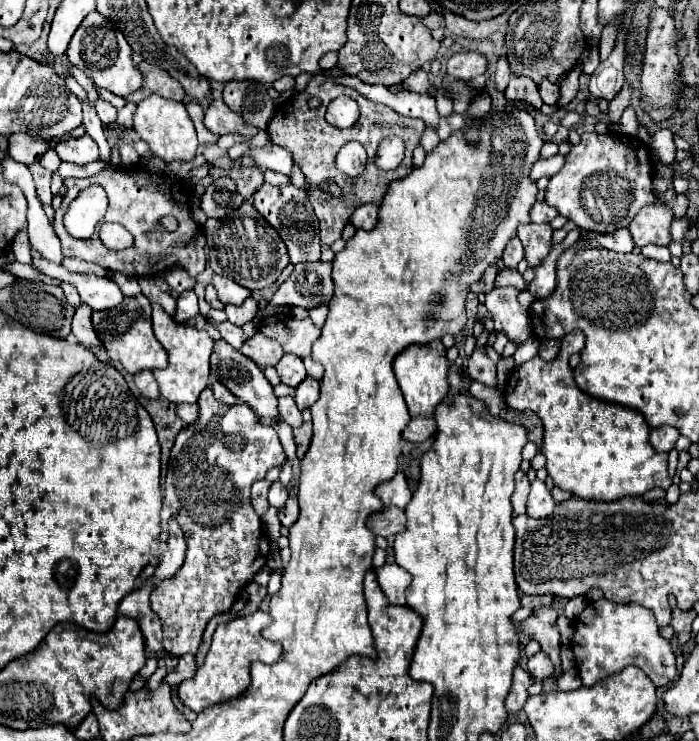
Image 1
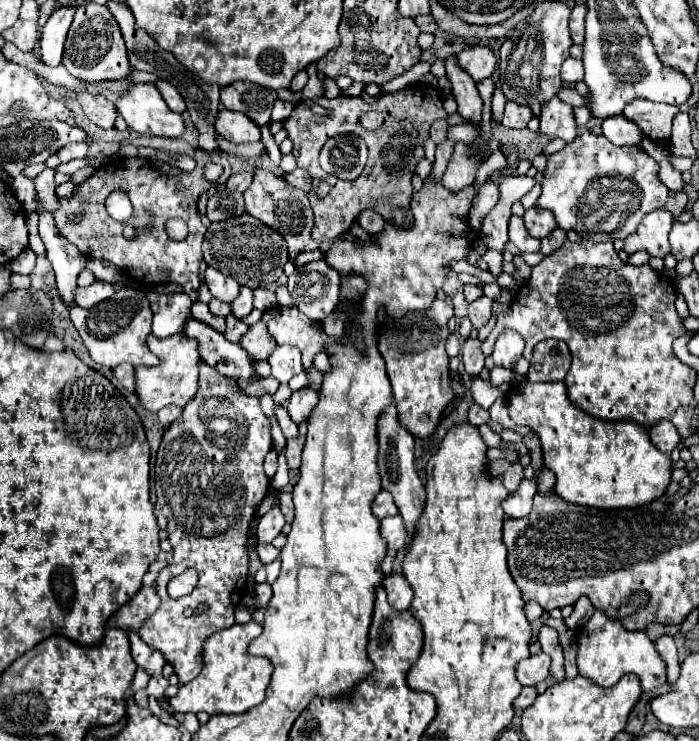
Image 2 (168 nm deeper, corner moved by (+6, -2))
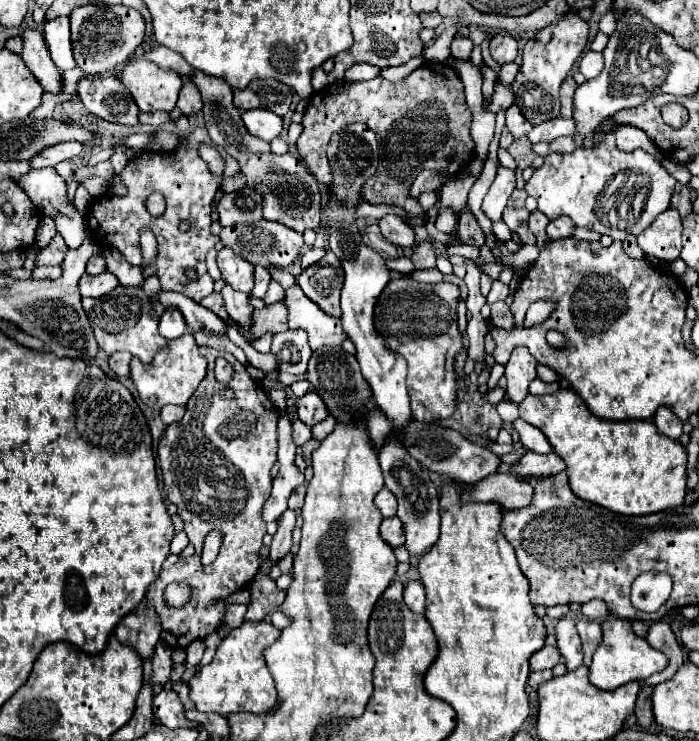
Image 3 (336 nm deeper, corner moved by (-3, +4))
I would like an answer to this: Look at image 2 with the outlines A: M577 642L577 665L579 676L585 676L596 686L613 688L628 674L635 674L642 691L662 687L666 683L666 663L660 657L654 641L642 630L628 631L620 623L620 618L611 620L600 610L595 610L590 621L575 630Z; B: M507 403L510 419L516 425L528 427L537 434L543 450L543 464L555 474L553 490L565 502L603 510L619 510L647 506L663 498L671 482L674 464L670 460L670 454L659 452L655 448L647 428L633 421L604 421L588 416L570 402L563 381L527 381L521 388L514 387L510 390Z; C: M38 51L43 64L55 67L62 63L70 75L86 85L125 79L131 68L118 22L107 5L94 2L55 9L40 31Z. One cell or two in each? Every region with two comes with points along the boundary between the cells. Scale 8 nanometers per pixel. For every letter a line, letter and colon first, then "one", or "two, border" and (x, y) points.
A: one
B: one
C: two, border (75, 7), (73, 18), (64, 40), (62, 62)

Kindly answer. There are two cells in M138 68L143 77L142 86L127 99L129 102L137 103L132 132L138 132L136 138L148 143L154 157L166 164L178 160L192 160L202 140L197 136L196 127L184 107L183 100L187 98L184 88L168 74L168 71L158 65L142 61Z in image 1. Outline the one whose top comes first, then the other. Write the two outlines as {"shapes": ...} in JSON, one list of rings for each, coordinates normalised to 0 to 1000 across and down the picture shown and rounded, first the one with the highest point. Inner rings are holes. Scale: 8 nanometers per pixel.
{"shapes":[[[[209,82],[200,84],[197,92],[205,104],[203,116],[200,121],[183,130],[185,138],[199,139],[217,127],[242,132],[250,138],[262,138],[268,132],[260,115],[246,105],[235,92]]],[[[217,127],[213,132],[196,139],[190,161],[189,178],[197,178],[195,186],[212,193],[220,212],[233,216],[237,221],[255,216],[266,219],[275,216],[283,205],[285,196],[289,194],[262,138],[250,138],[242,132]]]]}

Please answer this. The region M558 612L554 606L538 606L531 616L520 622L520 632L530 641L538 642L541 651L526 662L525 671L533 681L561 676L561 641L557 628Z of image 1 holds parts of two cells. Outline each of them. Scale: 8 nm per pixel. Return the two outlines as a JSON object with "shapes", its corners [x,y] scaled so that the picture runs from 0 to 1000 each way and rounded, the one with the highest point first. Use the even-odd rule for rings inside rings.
{"shapes":[[[[770,818],[764,821],[760,831],[744,839],[744,853],[758,865],[770,866],[774,880],[781,881],[794,903],[791,914],[803,912],[803,865],[797,848],[798,826],[793,818]]],[[[767,880],[753,893],[751,906],[761,914],[763,919],[777,919],[791,914],[794,899],[788,893],[785,885],[778,880]]]]}

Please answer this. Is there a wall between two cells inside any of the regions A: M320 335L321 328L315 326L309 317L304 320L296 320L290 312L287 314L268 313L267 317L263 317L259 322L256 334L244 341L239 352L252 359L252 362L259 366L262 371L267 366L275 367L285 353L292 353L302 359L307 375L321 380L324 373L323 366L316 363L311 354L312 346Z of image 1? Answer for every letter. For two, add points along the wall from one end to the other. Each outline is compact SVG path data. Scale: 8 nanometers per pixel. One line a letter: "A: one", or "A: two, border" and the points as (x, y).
A: two, border (257, 332), (259, 331), (275, 339), (284, 353)

